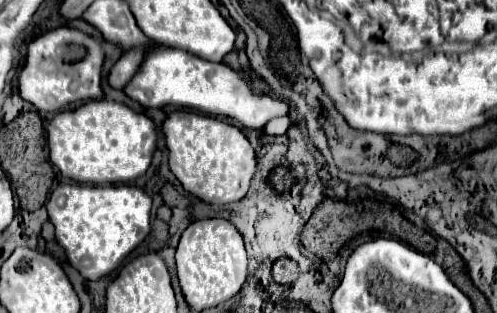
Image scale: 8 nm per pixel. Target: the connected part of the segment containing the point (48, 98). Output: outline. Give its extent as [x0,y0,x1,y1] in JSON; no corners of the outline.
[19,26,103,112]

